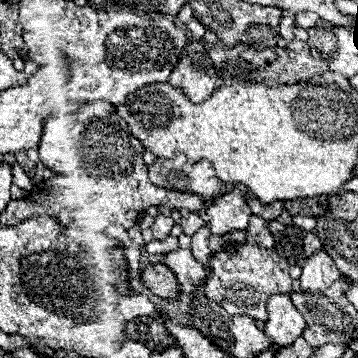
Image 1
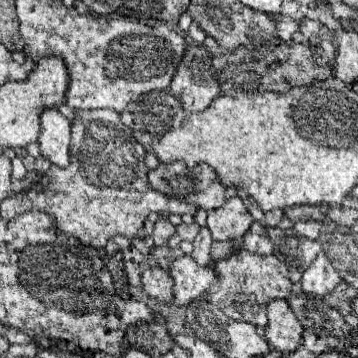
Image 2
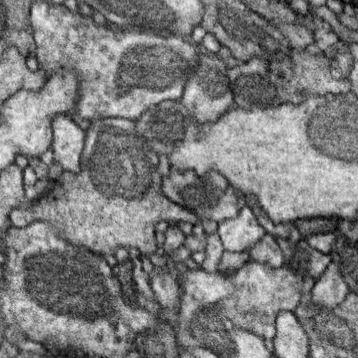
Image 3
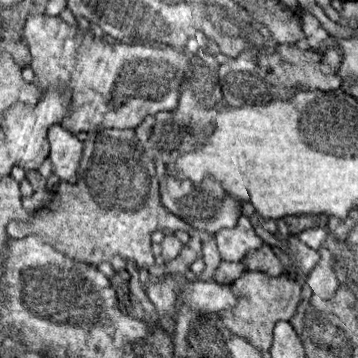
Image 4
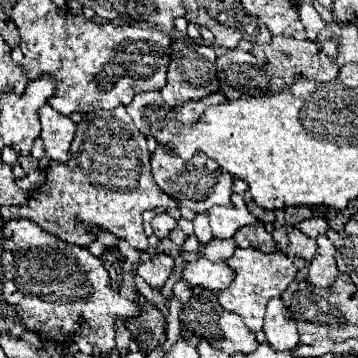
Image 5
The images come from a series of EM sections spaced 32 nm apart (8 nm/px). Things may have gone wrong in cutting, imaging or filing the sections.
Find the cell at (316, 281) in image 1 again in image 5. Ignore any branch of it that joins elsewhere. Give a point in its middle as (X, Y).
(323, 271)

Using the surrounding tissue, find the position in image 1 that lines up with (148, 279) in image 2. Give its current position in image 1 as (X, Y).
(147, 272)

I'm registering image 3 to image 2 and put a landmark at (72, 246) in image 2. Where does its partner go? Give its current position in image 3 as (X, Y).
(82, 254)

